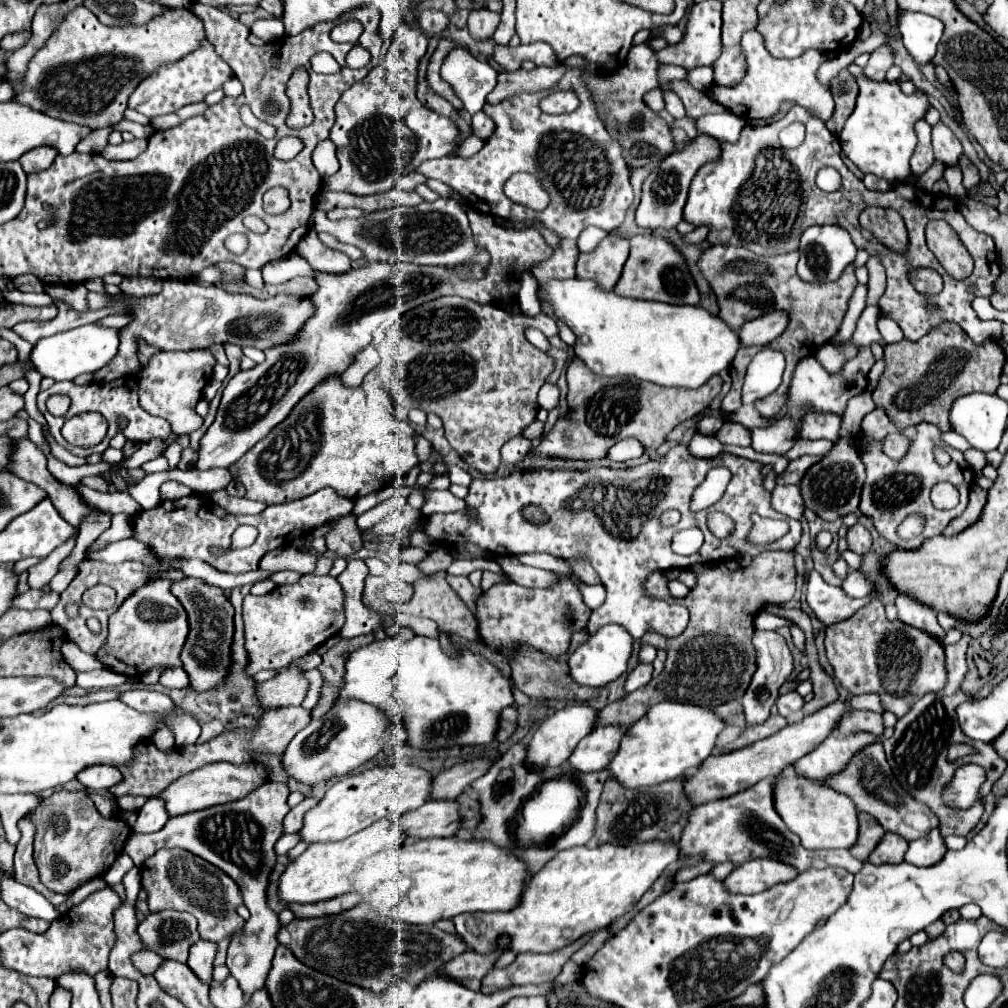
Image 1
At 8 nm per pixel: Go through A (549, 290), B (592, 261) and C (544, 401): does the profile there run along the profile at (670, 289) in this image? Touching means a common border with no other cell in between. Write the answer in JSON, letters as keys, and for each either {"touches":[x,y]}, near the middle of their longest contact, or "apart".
{"A":{"touches":[653,301]},"B":{"touches":[623,265]},"C":"apart"}

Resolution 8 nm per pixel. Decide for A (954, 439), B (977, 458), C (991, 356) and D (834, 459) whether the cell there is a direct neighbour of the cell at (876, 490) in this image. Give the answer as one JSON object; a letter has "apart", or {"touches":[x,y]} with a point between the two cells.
{"A":{"touches":[948,444]},"B":{"touches":[967,462]},"C":{"touches":[924,421]},"D":{"touches":[863,483]}}

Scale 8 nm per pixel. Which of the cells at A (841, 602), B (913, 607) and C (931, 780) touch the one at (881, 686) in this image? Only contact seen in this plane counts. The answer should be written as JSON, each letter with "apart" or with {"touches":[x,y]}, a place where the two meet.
{"A":{"touches":[852,614]},"B":{"touches":[921,630]},"C":{"touches":[931,691]}}

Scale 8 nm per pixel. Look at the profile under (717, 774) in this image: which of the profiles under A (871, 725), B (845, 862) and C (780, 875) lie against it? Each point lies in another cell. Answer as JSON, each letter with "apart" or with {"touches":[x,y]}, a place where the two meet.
{"A":{"touches":[841,719]},"B":{"touches":[734,793]},"C":"apart"}

